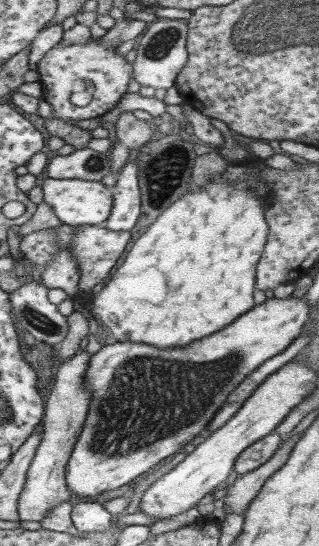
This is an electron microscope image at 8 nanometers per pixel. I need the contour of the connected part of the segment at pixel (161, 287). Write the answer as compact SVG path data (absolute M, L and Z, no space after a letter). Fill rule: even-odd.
M212 180L210 184L196 188L184 194L180 200L172 202L168 210L164 210L154 224L147 226L148 230L132 244L124 264L119 267L109 282L96 292L94 288L82 290L79 285L81 270L76 264L76 258L70 254L70 241L76 228L62 224L54 227L55 235L60 243L60 252L48 262L41 272L42 284L52 290L58 288L66 292L68 297L83 298L87 310L94 318L110 329L117 342L130 341L152 344L157 349L186 346L200 336L208 336L212 332L222 330L238 316L248 312L255 306L254 292L258 260L262 256L268 224L264 220L264 210L260 198L250 188L238 188L226 180Z

